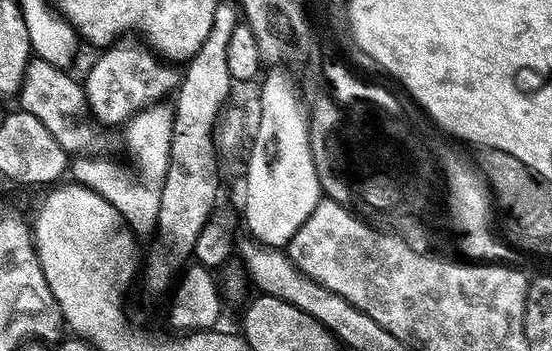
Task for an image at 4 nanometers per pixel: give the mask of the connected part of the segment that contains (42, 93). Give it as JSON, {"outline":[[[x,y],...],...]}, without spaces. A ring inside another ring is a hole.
{"outline":[[[34,58],[30,61],[27,71],[23,77],[23,84],[19,94],[19,107],[29,115],[39,119],[47,131],[57,139],[59,145],[71,157],[88,154],[95,143],[94,131],[87,127],[80,131],[77,119],[88,110],[87,97],[84,86],[75,81],[66,71],[61,71],[50,62]]]}

